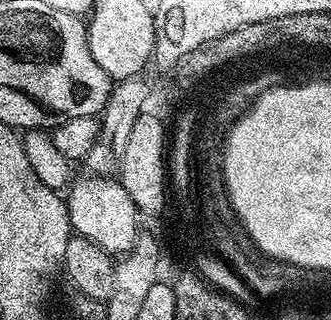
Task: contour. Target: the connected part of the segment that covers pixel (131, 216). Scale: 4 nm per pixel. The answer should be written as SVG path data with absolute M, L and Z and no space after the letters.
M85 176L73 183L65 195L66 207L70 210L70 225L80 238L92 240L111 256L125 256L130 253L140 237L138 219L140 213L121 183L110 176Z

